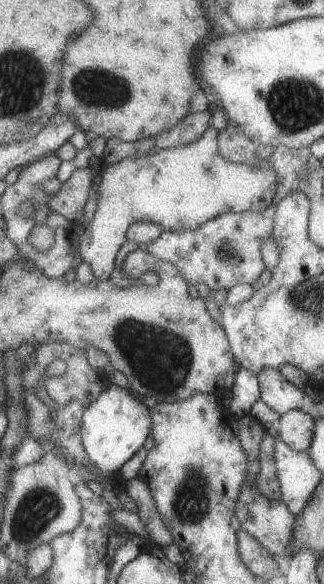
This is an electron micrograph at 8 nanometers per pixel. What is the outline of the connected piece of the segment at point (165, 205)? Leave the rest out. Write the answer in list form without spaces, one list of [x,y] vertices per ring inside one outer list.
[[[209,125],[198,140],[147,156],[123,158],[113,165],[103,161],[102,153],[97,156],[94,218],[87,227],[73,222],[69,235],[95,278],[110,279],[116,253],[127,240],[126,229],[133,222],[149,222],[167,231],[194,230],[222,213],[261,211],[274,200],[276,175],[270,164],[258,162],[251,168],[228,162],[218,152],[217,138],[218,131]]]

